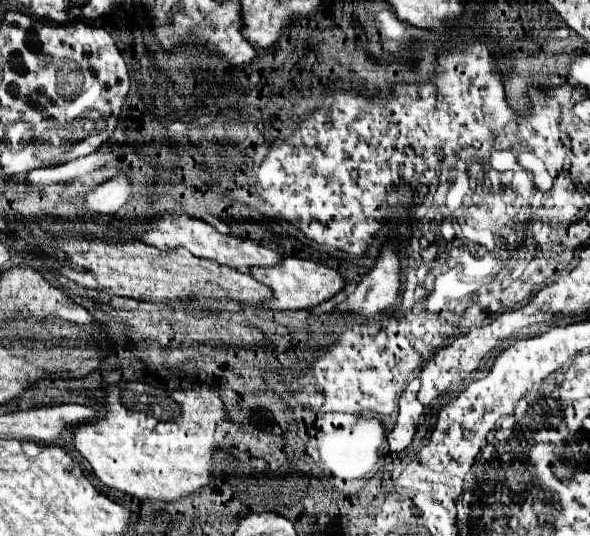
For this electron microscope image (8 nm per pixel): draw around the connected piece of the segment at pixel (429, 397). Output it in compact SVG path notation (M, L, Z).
M537 293L527 305L527 309L525 306L521 309L497 314L492 323L471 329L468 334L455 339L450 346L439 350L436 356L423 367L419 375L421 387L417 397L420 403L427 406L442 393L461 391L461 389L455 389L455 387L462 387L465 373L478 369L480 361L490 352L491 340L502 341L508 338L513 332L512 324L530 323L531 307L543 307L545 305L552 307L552 304L548 304L546 293Z

